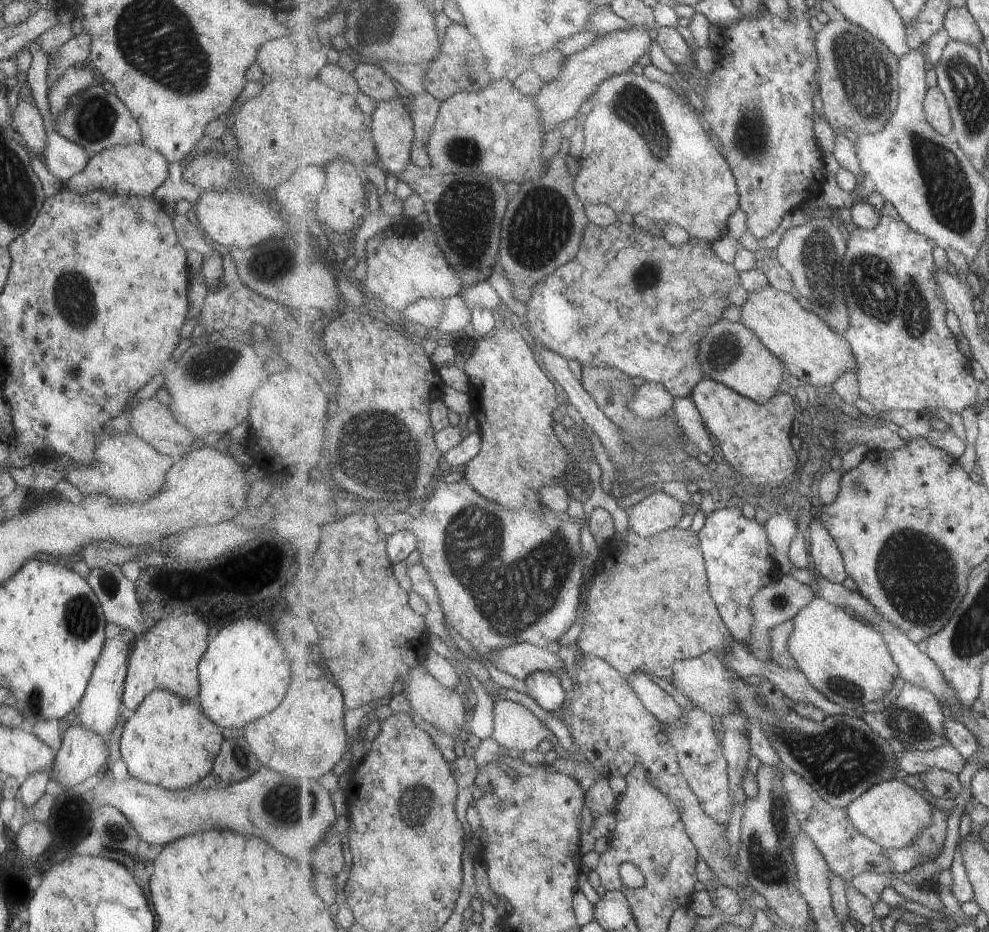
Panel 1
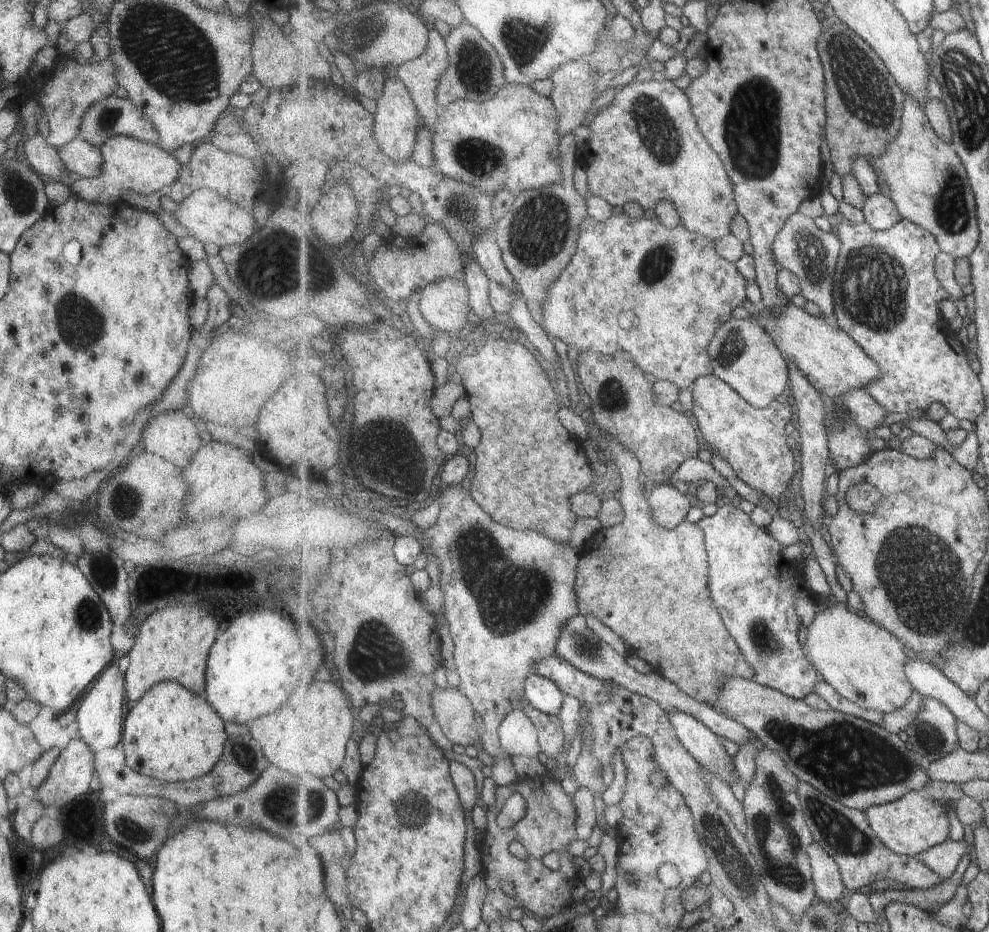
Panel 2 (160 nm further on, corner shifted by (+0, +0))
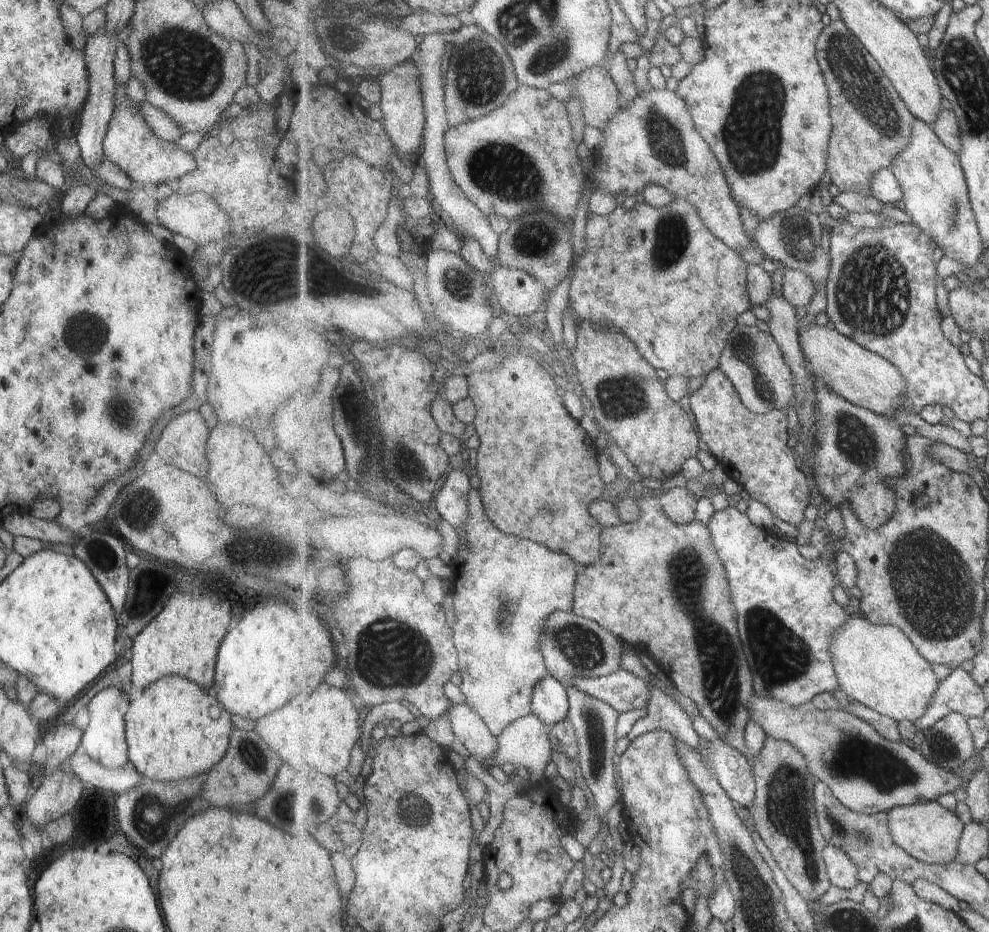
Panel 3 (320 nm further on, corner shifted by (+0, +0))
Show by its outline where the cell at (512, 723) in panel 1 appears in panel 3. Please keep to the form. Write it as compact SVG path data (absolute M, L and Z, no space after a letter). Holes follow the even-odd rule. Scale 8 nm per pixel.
M531 713L526 717L521 717L509 726L498 736L499 750L498 760L500 764L511 763L514 766L524 766L528 769L529 778L533 778L535 784L545 782L549 784L548 779L545 777L545 768L552 762L552 740L549 738L549 727L545 724L541 717L535 713Z

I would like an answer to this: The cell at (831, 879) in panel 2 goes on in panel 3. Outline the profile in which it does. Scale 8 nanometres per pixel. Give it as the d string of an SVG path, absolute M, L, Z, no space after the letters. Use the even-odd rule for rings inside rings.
M829 844L823 854L829 878L834 886L845 890L859 886L857 865L847 851Z

